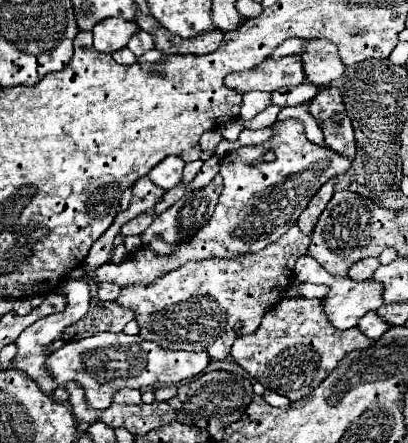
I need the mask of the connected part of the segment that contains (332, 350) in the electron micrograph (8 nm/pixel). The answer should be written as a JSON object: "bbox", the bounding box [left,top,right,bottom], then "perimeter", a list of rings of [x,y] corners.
{"bbox":[231,298,371,402],"perimeter":[[[291,298],[279,302],[265,314],[259,330],[249,336],[239,336],[231,348],[233,360],[259,380],[267,390],[287,396],[291,402],[309,396],[351,350],[369,348],[371,338],[361,330],[337,330],[325,316],[323,300]]]}

